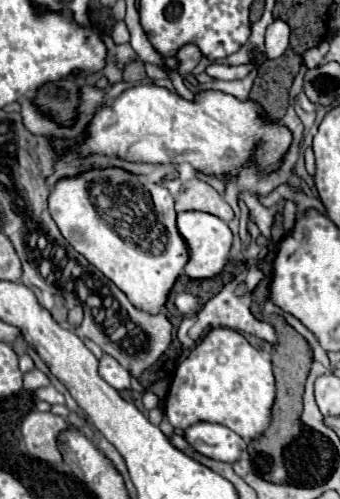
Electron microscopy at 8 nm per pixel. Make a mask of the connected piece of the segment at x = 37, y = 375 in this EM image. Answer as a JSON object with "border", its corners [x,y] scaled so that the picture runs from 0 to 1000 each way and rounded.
{"border":[[[97,737],[91,745],[79,745],[74,749],[74,778],[79,782],[109,782],[109,778],[132,778],[132,774],[144,774],[150,766],[144,766],[144,758],[126,749],[126,745],[115,745],[109,737]]]}

